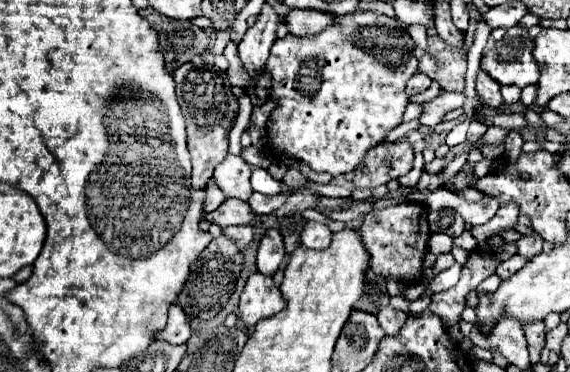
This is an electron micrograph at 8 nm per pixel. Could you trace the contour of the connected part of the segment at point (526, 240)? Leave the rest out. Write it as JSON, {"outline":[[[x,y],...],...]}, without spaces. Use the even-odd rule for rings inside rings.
{"outline":[[[531,232],[531,234],[521,236],[519,242],[517,242],[517,246],[519,246],[519,254],[521,254],[523,258],[531,260],[533,256],[537,256],[537,254],[541,252],[541,248],[543,248],[543,238],[541,238],[539,234]]]}

